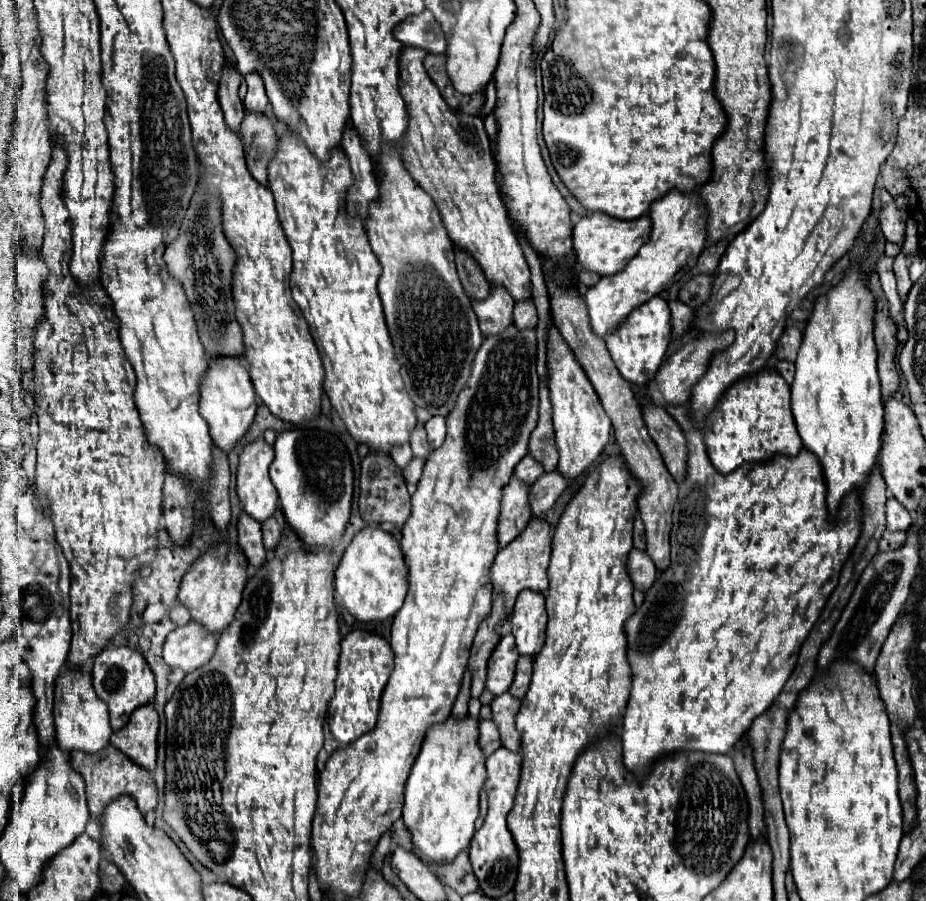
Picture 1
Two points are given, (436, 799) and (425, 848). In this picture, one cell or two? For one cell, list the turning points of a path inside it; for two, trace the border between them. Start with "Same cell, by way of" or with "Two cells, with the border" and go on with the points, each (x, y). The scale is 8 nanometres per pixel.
Same cell, by way of (428, 831)

